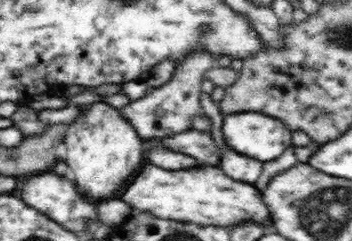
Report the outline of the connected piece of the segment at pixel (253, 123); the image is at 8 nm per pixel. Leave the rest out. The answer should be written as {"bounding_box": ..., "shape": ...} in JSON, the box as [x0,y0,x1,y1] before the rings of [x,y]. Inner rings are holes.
{"bounding_box":[222,112,292,164],"shape":[[[242,112],[224,115],[222,134],[225,142],[236,152],[264,164],[277,160],[290,145],[292,131],[281,120],[260,112]]]}

